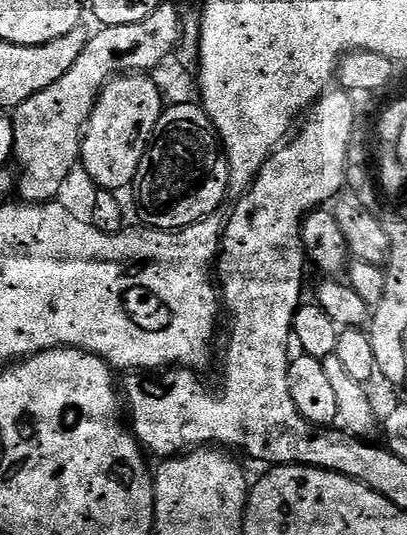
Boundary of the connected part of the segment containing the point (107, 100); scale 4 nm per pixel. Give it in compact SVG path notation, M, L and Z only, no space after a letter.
M133 72L127 76L117 76L111 82L106 83L96 100L96 106L92 109L92 115L88 117L88 124L84 128L84 137L80 143L80 162L82 170L89 174L97 183L99 189L121 192L133 185L136 173L142 164L142 156L155 135L156 128L160 124L162 111L165 104L160 98L158 87L147 73Z

